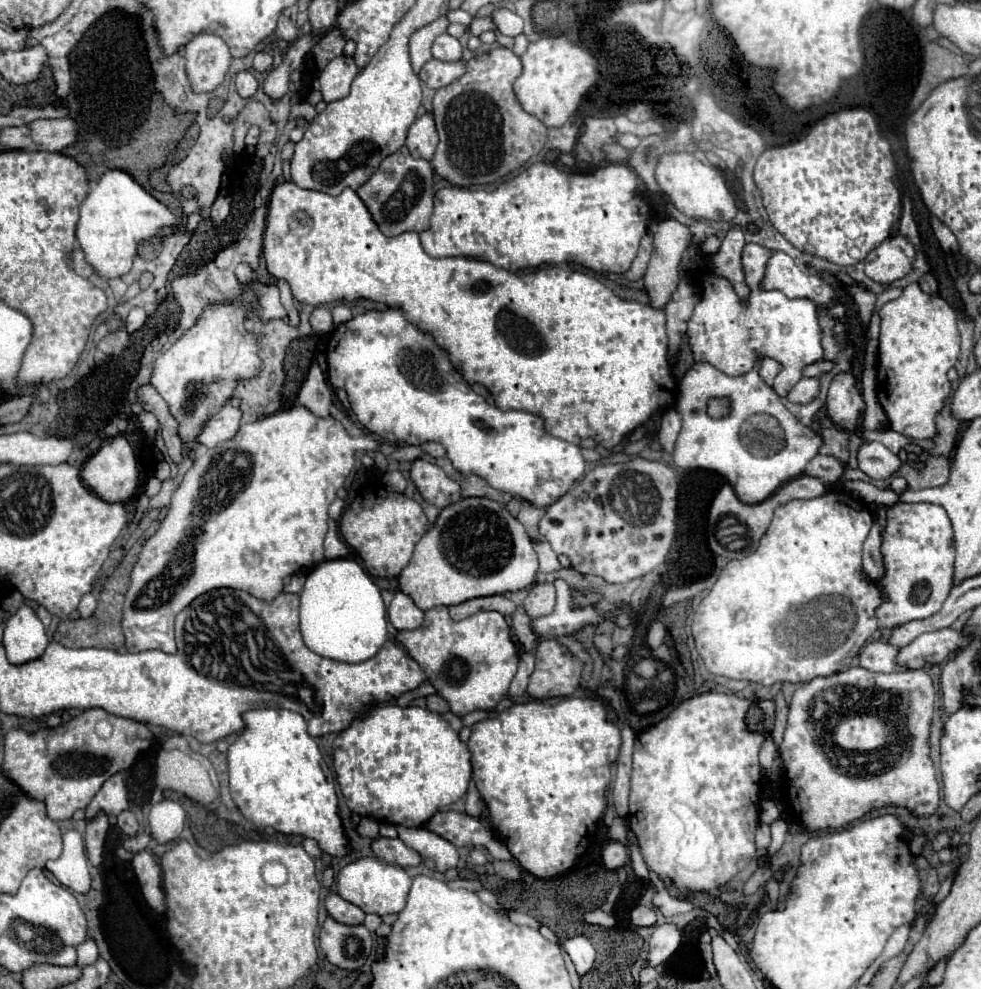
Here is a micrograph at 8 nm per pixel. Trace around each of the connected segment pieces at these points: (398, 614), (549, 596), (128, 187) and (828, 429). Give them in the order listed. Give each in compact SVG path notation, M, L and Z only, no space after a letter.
M396 591L390 607L388 607L388 617L390 617L390 623L402 631L402 629L418 629L424 621L424 611L418 609L414 605L414 601L402 593L402 591Z
M534 583L524 599L524 609L530 619L550 615L556 605L556 591L552 583Z
M106 171L94 189L86 195L80 207L76 239L100 279L122 277L130 271L136 257L136 245L142 239L152 239L162 227L178 227L178 219L150 193L146 193L128 173Z
M824 411L818 413L818 419L824 423L824 429L820 431L822 439L824 439L824 445L820 447L820 453L830 455L830 457L842 461L844 465L848 465L848 435L842 433L842 431L836 431L830 425L830 421L824 417Z

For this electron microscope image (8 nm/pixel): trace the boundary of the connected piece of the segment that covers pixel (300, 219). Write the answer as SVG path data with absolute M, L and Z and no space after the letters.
M290 181L278 183L270 195L270 205L268 205L266 233L264 233L264 257L266 257L268 271L276 279L286 279L292 287L294 299L298 299L300 303L308 303L308 305L316 307L316 305L334 303L334 301L370 299L376 303L384 303L388 307L402 309L406 319L410 319L410 323L414 323L414 327L418 327L420 331L430 331L430 335L434 335L434 341L438 343L438 347L442 347L450 355L450 363L454 363L454 369L466 381L472 379L472 381L468 381L470 385L482 383L494 395L494 401L500 409L504 409L504 411L520 409L520 411L530 411L534 415L540 415L546 421L546 429L550 435L570 441L574 445L578 445L586 437L592 437L592 439L596 439L596 443L600 447L612 449L636 427L644 425L654 415L666 413L668 409L672 409L672 403L676 403L676 383L674 383L674 377L672 377L670 365L668 365L668 337L666 337L666 319L664 319L662 309L622 299L622 297L614 295L612 289L608 289L603 280L601 281L596 276L565 267L542 266L520 277L518 273L510 273L506 269L496 269L488 261L478 261L478 259L468 259L468 257L440 257L440 259L430 257L422 249L418 233L414 233L414 231L408 231L408 233L402 233L396 237L382 235L382 231L378 231L378 225L374 223L370 211L366 209L366 205L362 203L362 199L358 197L358 193L354 189L344 189L338 197L332 197L322 191L300 189L298 185L290 183Z

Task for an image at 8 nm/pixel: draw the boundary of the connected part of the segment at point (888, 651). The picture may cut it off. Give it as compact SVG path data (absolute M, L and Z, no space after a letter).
M870 641L864 645L864 649L858 655L858 665L868 671L880 671L880 673L892 673L892 671L904 671L896 663L898 647L882 641Z

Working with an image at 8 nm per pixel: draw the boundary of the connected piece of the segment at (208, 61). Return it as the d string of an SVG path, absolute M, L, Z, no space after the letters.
M200 33L184 47L184 59L194 93L210 93L226 79L232 55L220 37Z

